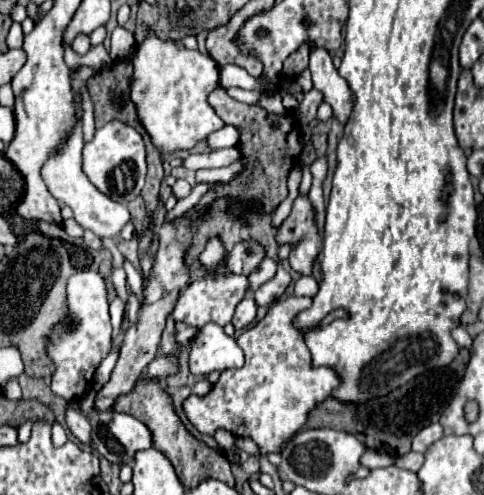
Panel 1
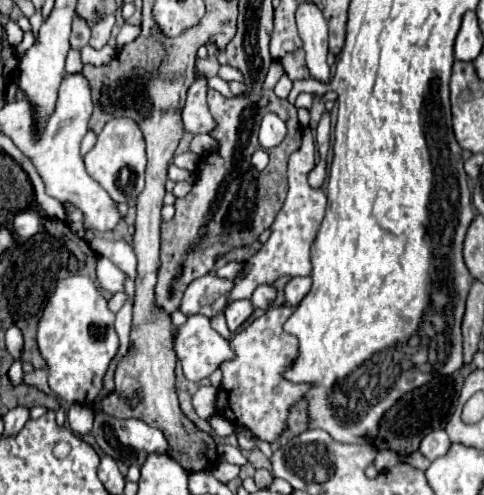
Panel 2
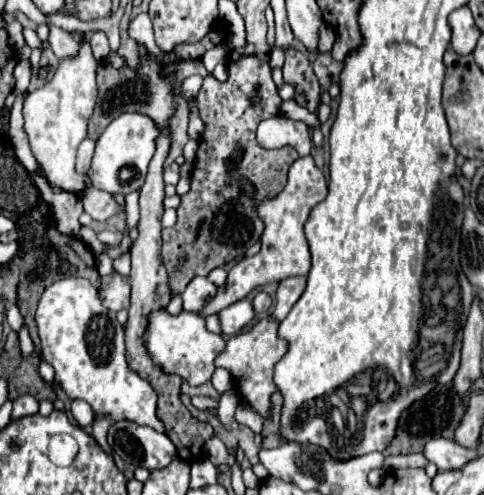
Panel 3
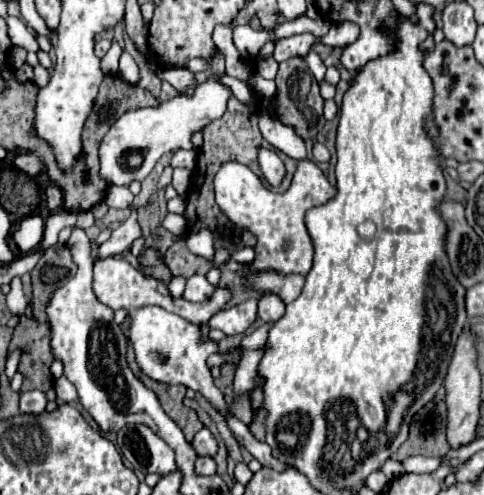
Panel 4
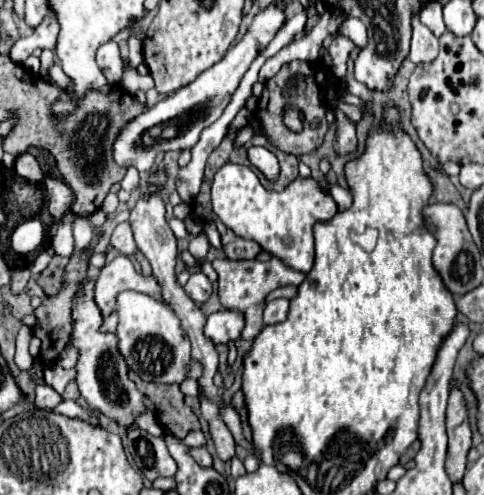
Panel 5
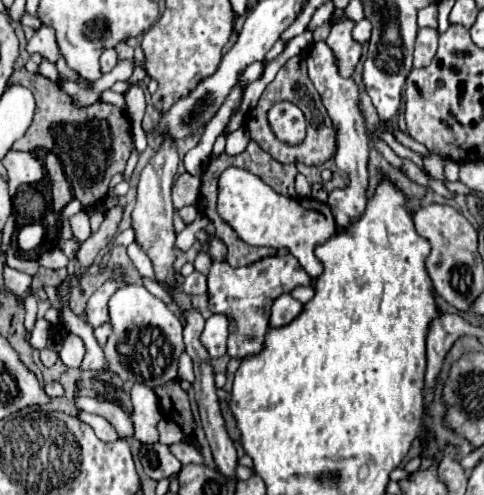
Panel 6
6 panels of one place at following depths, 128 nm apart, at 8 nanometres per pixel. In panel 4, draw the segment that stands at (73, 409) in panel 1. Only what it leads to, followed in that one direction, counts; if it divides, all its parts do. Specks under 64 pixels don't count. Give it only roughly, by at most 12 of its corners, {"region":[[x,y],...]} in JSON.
{"region":[[62,375],[55,382],[57,400],[78,399],[75,386]]}

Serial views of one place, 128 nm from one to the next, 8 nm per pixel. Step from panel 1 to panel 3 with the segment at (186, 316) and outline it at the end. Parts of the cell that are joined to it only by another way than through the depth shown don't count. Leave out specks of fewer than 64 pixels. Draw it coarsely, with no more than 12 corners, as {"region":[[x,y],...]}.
{"region":[[194,278],[182,294],[186,312],[200,312],[216,286]]}

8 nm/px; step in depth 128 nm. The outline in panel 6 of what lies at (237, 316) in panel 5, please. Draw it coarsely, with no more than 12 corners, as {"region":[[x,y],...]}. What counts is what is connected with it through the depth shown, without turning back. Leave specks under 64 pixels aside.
{"region":[[212,314],[200,342],[210,358],[226,354],[228,318]]}

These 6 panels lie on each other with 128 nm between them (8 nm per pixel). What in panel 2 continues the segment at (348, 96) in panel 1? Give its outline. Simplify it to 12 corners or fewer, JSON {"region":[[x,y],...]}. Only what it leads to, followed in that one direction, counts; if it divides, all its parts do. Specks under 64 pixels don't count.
{"region":[[316,4],[296,8],[312,78],[326,82],[328,24]]}

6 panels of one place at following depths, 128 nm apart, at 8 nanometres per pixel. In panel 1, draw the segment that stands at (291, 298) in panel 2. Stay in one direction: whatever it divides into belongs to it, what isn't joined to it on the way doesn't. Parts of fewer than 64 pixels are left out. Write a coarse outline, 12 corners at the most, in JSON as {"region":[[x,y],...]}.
{"region":[[302,276],[294,284],[294,296],[314,296],[318,282]]}

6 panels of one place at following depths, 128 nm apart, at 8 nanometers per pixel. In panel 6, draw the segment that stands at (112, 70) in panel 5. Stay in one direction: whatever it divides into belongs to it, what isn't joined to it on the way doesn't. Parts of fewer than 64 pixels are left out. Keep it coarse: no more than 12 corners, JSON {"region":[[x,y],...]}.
{"region":[[108,48],[102,58],[102,72],[110,72],[116,64],[116,50]]}

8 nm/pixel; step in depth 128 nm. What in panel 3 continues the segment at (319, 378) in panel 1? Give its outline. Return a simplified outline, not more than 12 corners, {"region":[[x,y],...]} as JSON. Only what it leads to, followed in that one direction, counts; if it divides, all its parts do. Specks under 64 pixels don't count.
{"region":[[272,316],[230,338],[216,366],[262,418],[288,350]]}

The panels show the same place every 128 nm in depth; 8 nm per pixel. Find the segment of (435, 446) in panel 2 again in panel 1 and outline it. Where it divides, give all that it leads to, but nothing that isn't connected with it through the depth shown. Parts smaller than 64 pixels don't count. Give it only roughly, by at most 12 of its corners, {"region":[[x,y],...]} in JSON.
{"region":[[430,424],[412,440],[412,450],[426,452],[440,440],[442,426]]}

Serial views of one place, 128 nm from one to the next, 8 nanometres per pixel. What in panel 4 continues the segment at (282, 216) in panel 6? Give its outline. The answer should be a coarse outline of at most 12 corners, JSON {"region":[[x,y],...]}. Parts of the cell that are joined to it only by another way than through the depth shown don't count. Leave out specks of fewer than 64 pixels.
{"region":[[298,162],[268,190],[248,166],[214,176],[216,204],[256,236],[254,270],[310,272],[308,208],[336,188]]}

